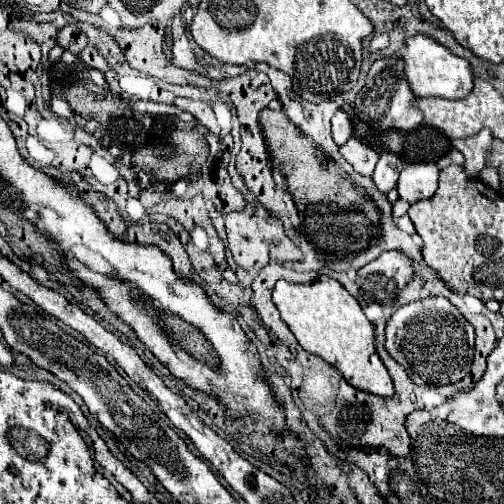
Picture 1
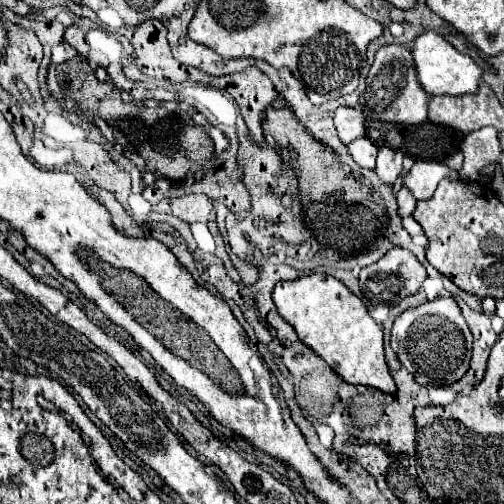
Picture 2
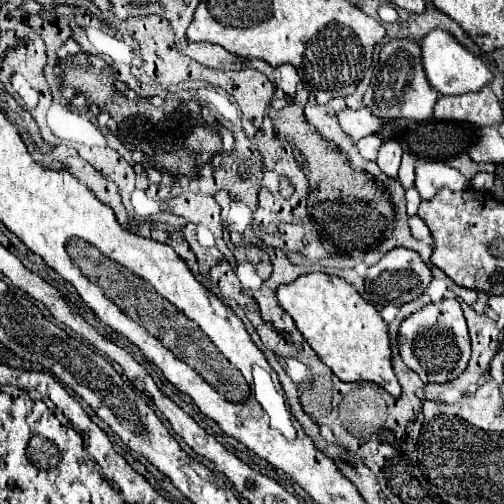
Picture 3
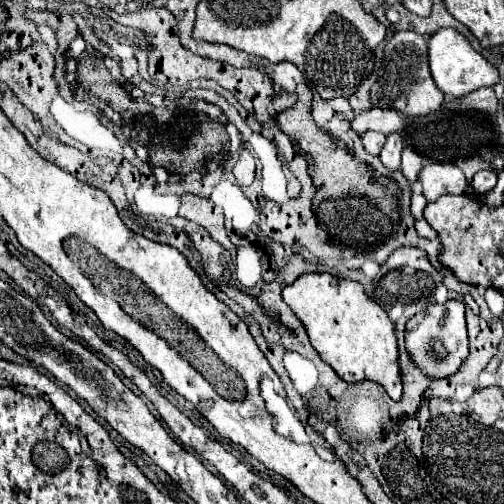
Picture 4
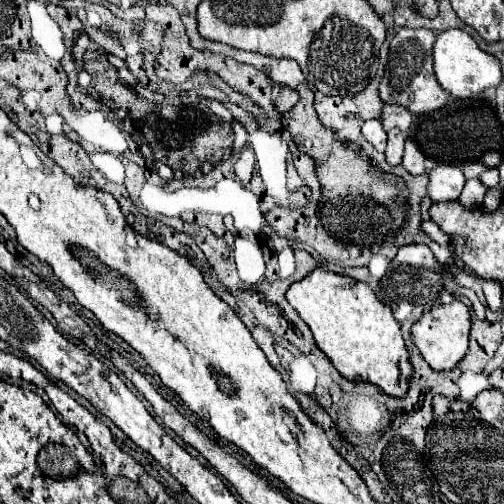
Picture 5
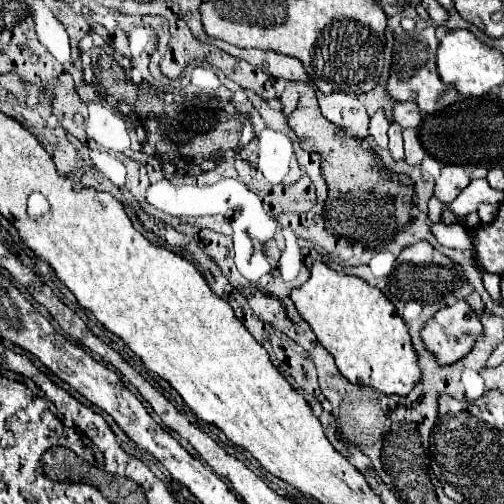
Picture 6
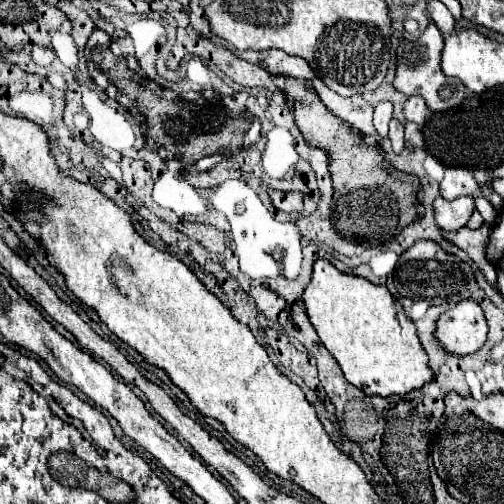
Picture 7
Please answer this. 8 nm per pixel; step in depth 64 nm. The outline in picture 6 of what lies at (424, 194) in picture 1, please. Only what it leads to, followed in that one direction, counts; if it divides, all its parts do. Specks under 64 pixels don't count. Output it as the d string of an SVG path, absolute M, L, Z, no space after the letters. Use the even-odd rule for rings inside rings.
M442 166L442 172L440 172L440 176L436 178L436 184L434 184L434 196L440 202L448 204L468 184L470 184L470 178L468 178L468 174L460 166Z

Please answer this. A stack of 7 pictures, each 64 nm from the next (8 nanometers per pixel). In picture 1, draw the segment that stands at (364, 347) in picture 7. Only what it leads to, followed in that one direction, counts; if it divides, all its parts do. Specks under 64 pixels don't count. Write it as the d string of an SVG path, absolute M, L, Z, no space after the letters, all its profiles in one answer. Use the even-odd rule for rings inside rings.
M318 276L308 284L290 284L280 280L274 286L272 302L276 304L286 326L296 336L298 344L306 352L320 356L338 368L348 384L382 398L394 394L394 384L374 348L374 326L370 320L366 320L356 298L350 296L340 282L328 276Z

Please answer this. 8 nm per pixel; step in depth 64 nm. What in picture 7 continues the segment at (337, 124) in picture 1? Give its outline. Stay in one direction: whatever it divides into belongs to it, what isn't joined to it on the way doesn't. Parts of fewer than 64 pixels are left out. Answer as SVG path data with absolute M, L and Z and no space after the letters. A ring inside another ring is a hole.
M410 96L404 102L404 118L406 122L414 122L414 124L422 124L426 120L428 110L424 110L424 100L420 100L420 96Z

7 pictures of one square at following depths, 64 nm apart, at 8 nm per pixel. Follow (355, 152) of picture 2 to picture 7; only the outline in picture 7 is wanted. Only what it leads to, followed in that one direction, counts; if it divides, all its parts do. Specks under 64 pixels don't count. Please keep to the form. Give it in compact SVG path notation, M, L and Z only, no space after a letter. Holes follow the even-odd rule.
M380 102L374 110L374 128L378 136L388 138L388 122L392 120L392 104L390 102Z

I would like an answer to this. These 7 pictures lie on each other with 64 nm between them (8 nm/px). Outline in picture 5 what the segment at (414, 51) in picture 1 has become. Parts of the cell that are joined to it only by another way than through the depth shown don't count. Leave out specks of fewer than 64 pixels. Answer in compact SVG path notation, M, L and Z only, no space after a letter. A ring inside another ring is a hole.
M444 30L436 36L434 48L432 48L432 56L434 56L434 74L436 80L440 82L440 86L444 90L448 90L452 96L466 100L474 94L484 92L486 88L498 86L502 80L502 70L500 70L500 62L486 54L484 50L480 50L474 42L474 38L470 34L466 34L464 30Z

